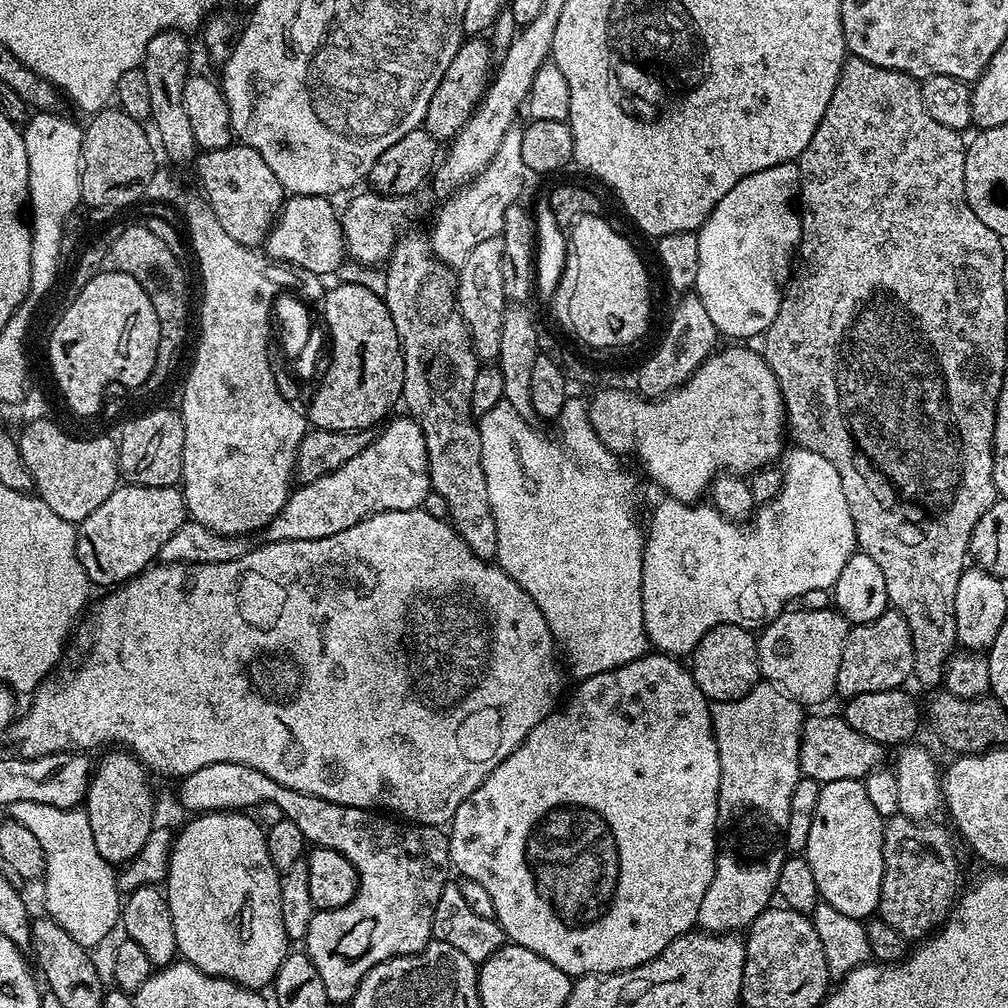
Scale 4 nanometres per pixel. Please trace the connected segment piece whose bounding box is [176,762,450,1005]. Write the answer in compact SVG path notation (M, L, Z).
M214 762L210 766L202 766L202 770L194 770L194 774L183 777L179 784L176 796L188 814L252 810L248 808L255 804L273 804L284 811L281 813L294 822L298 830L302 830L305 841L317 848L333 848L338 850L338 854L350 858L356 873L360 875L356 897L341 908L313 911L306 937L306 951L314 966L318 966L318 975L322 977L326 994L333 1005L347 1005L354 998L362 978L366 978L374 966L395 956L412 956L415 952L421 952L433 939L434 906L438 906L438 898L450 882L448 838L443 827L401 822L366 808L342 806L314 794L302 794L274 782L274 778L262 774L262 770L254 770L254 766L242 766L242 762Z

